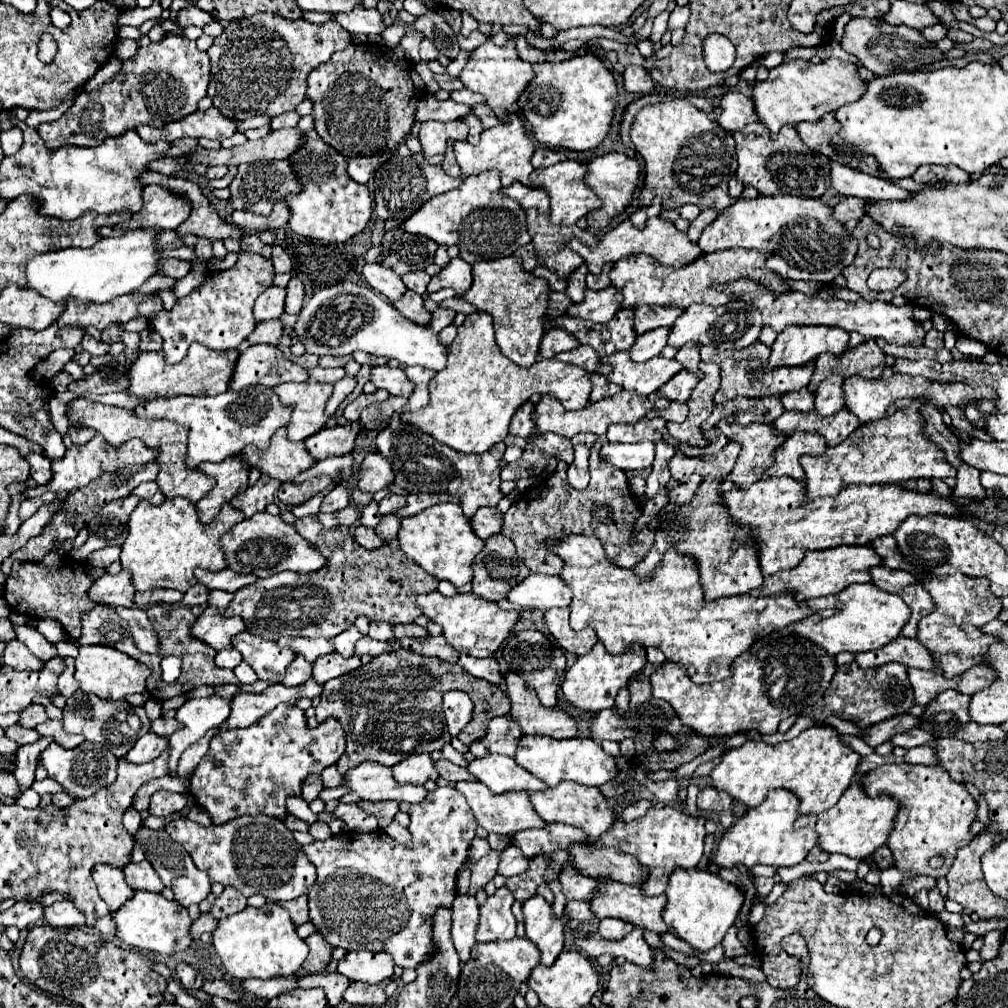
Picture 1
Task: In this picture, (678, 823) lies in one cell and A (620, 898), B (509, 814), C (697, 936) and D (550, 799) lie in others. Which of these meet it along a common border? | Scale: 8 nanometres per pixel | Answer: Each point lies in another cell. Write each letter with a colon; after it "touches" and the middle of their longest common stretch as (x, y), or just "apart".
A: touches (650, 895)
B: apart
C: touches (673, 871)
D: touches (605, 831)

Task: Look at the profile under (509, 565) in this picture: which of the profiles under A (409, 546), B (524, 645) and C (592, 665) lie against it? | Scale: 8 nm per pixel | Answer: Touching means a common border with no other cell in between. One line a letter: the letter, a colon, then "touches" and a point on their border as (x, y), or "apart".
A: touches (474, 559)
B: apart
C: apart

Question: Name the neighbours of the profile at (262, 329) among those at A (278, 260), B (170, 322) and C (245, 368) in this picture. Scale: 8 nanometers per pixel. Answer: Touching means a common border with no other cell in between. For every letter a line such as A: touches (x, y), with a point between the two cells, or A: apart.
A: apart
B: touches (252, 331)
C: touches (265, 343)

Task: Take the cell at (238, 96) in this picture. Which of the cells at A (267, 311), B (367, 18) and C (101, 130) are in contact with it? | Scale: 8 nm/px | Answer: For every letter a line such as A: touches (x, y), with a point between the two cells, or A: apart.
A: apart
B: touches (342, 27)
C: touches (210, 73)

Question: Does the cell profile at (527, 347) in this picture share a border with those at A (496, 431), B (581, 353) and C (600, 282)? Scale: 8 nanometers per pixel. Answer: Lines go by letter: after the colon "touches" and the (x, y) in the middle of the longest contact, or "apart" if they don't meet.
A: touches (499, 346)
B: apart
C: apart

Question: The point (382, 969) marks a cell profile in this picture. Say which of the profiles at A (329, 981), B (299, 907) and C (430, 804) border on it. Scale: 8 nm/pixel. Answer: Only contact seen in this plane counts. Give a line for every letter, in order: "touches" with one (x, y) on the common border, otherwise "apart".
A: touches (343, 975)
B: apart
C: touches (375, 951)

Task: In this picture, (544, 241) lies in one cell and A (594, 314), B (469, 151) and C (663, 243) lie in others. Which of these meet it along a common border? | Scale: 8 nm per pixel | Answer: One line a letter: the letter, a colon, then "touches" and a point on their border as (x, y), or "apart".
A: apart
B: touches (518, 181)
C: touches (575, 250)

